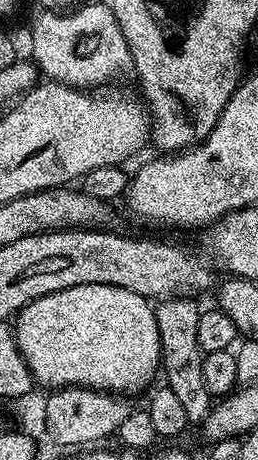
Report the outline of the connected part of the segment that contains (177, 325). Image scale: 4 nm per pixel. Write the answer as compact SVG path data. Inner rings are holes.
M185 297L163 299L154 306L157 319L159 342L163 348L161 358L161 377L164 377L165 388L177 395L183 405L185 419L192 426L199 427L213 408L213 398L209 387L205 387L205 378L201 371L204 354L197 343L197 319L201 312L198 300Z

